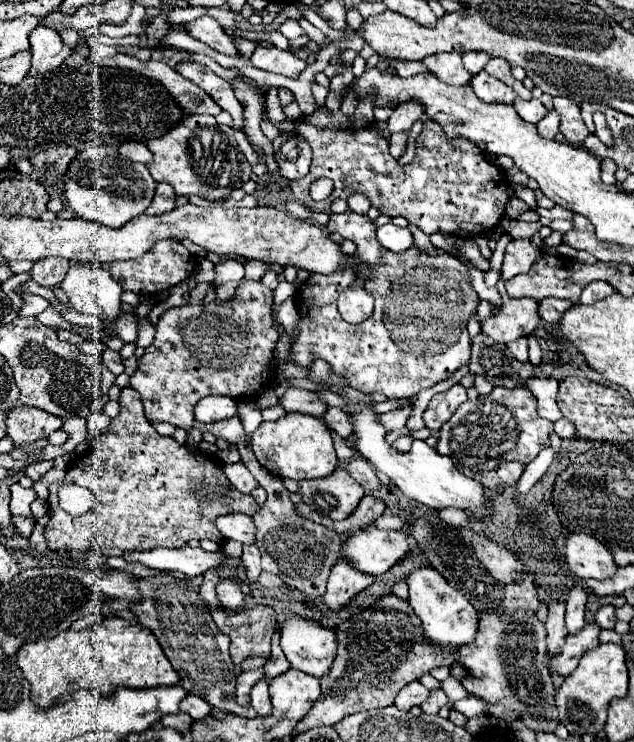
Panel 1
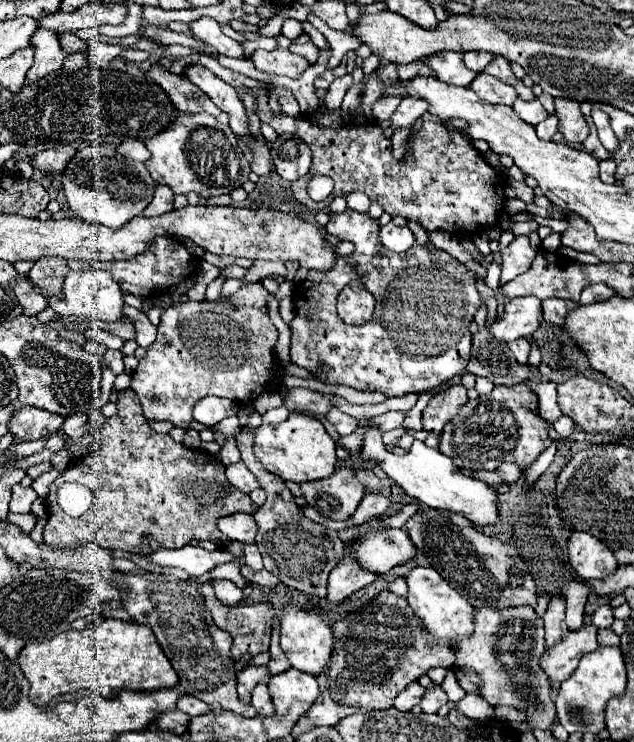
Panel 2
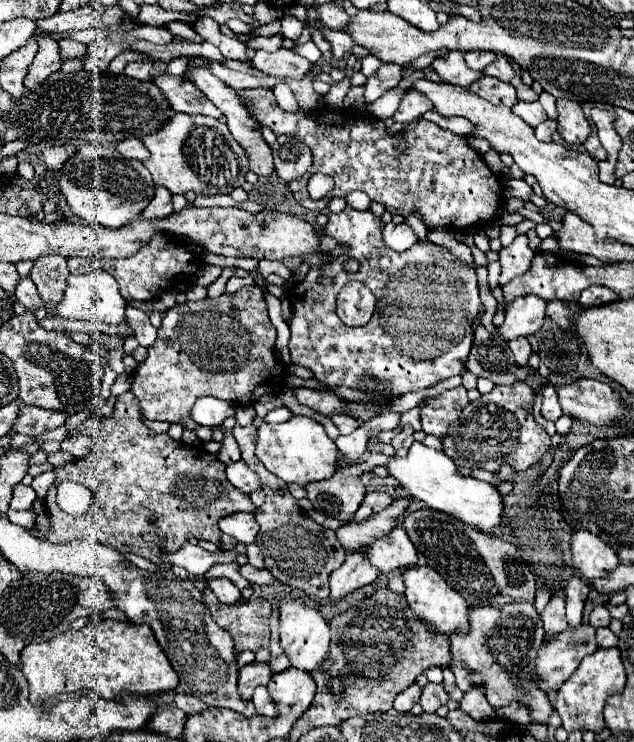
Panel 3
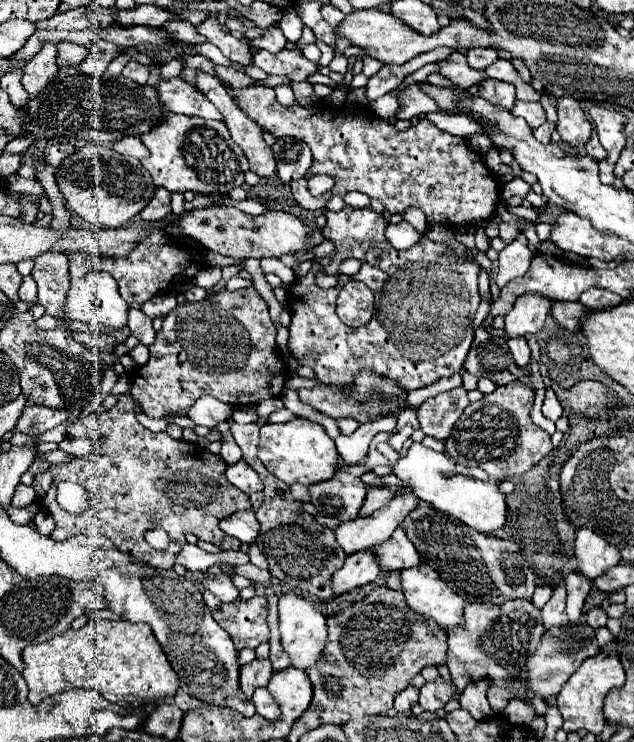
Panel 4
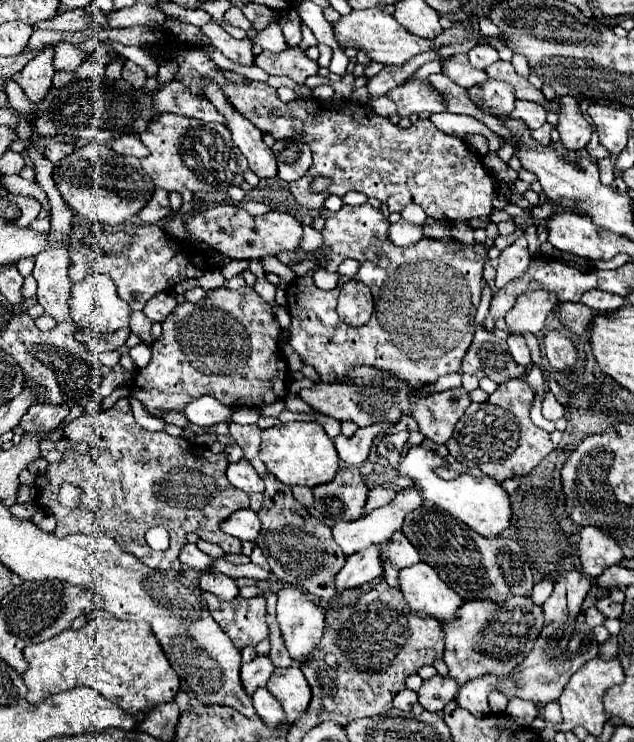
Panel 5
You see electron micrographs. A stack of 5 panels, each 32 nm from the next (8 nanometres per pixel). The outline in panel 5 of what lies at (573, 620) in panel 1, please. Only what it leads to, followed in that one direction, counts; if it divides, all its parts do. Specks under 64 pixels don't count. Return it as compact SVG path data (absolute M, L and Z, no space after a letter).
M572 570L572 572L568 572L566 586L568 586L568 612L570 612L570 618L578 618L582 600L588 594L592 582L584 574L580 574L578 570Z

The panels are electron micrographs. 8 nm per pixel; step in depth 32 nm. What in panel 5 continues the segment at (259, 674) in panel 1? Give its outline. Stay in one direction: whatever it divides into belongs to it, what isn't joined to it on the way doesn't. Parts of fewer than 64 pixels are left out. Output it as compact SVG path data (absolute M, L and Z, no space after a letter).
M256 656L252 662L242 664L242 684L248 694L254 694L256 688L266 686L270 674L274 672L274 664L270 656Z

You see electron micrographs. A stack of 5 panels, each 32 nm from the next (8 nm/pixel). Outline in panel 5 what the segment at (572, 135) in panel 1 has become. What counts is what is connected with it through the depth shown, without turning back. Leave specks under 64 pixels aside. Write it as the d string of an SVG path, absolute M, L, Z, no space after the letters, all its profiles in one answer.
M562 96L560 98L560 122L558 122L558 132L560 132L560 142L568 150L580 150L588 144L592 126L586 122L586 118L580 112L578 100L572 96Z

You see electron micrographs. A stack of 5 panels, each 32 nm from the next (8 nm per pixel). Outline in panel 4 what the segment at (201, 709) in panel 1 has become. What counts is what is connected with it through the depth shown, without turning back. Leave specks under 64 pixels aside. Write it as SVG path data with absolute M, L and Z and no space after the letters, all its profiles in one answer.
M178 692L178 694L174 696L174 702L178 704L178 708L180 708L182 712L190 712L190 710L194 710L194 708L200 708L200 706L204 706L200 700L196 700L196 698L188 696L186 692Z

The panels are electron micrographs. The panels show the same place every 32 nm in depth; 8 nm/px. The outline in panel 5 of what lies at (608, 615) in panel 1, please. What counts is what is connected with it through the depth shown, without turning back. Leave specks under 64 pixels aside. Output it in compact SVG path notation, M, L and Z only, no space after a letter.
M594 606L584 612L584 620L586 620L586 624L588 624L590 628L596 628L596 626L604 624L604 616L602 616Z

